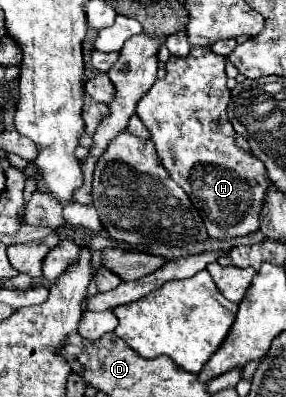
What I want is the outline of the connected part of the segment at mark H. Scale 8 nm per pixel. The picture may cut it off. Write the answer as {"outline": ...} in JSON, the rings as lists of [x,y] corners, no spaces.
{"outline":[[[192,47],[186,57],[172,55],[166,61],[166,77],[158,79],[136,107],[138,117],[150,131],[150,139],[156,147],[162,167],[186,191],[190,201],[196,203],[212,239],[232,239],[258,231],[260,211],[270,187],[270,181],[266,181],[264,163],[236,145],[236,131],[228,119],[228,103],[230,89],[226,87],[224,57],[212,53],[210,47]]]}

